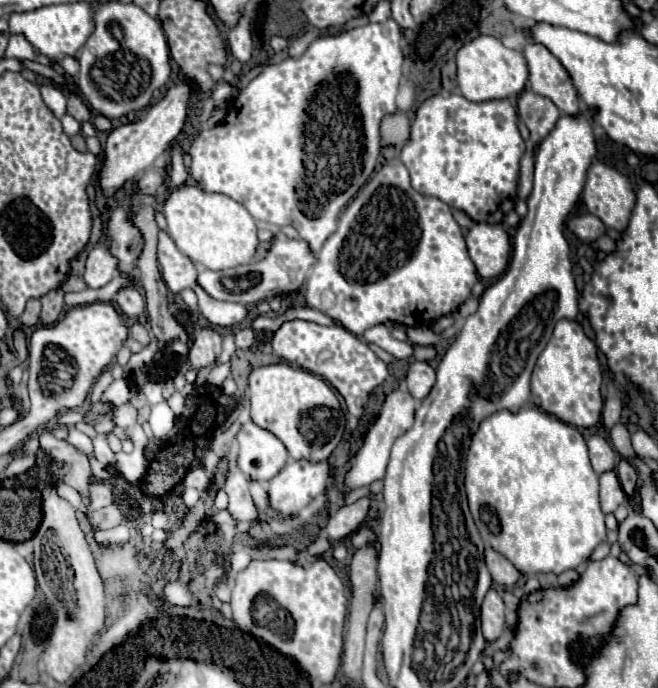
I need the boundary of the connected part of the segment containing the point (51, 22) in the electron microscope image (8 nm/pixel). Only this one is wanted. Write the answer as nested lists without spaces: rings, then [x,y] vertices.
[[[77,1],[77,3],[63,3],[63,5],[47,5],[25,13],[11,13],[9,27],[13,35],[23,35],[41,55],[57,61],[67,55],[75,55],[89,39],[95,29],[93,23],[93,9],[91,3]]]

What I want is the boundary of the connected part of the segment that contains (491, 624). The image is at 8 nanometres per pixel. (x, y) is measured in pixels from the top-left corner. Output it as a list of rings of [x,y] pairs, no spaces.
[[[489,589],[489,593],[485,595],[485,601],[481,605],[481,623],[483,637],[489,643],[497,641],[505,629],[505,605],[495,589]]]

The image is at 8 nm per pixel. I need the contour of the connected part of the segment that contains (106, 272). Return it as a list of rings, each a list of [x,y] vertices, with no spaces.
[[[103,239],[91,249],[87,257],[83,281],[91,289],[101,289],[115,277],[115,273],[117,273],[117,261],[115,257],[111,257],[111,253],[107,253],[107,243]]]

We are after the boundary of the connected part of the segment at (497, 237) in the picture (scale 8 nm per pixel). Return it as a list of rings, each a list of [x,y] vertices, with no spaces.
[[[475,223],[467,231],[467,251],[481,279],[499,277],[509,263],[509,235],[501,225]]]

